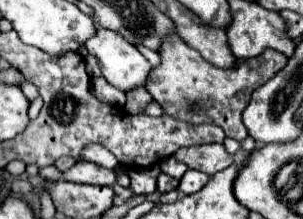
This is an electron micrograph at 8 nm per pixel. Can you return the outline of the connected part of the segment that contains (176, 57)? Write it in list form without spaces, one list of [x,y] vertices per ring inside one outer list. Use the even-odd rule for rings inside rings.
[[[171,35],[161,45],[161,65],[151,71],[147,81],[147,91],[163,107],[163,111],[175,119],[187,123],[213,123],[219,125],[227,137],[243,141],[247,129],[241,121],[243,109],[251,101],[251,93],[279,73],[287,65],[287,57],[273,49],[267,49],[255,59],[237,63],[235,69],[219,69],[205,61],[193,47],[189,47],[179,35]]]

